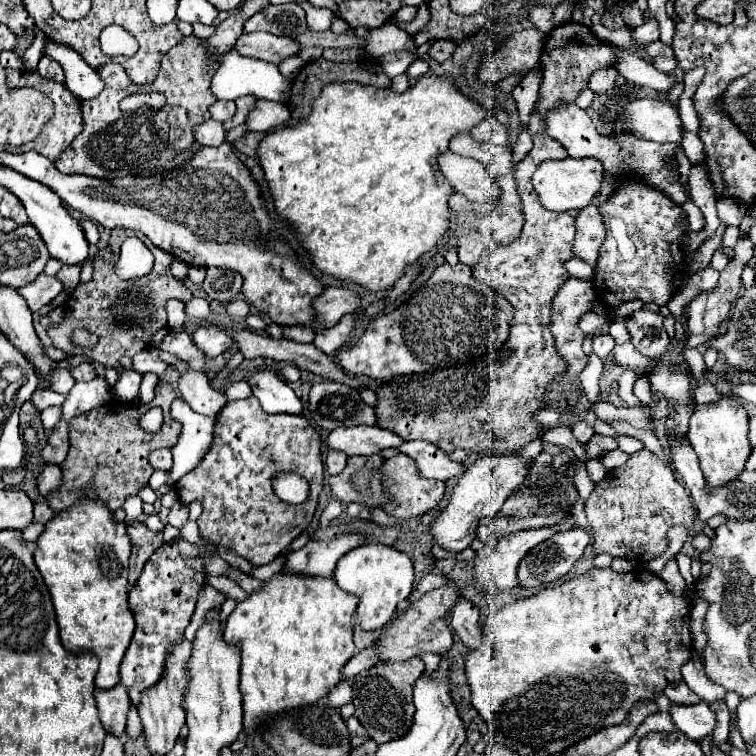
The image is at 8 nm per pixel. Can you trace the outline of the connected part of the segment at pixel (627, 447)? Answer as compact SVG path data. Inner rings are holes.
M616 435L614 439L616 439L616 443L618 443L618 449L620 449L620 451L624 451L624 453L628 453L628 455L636 453L638 449L642 449L642 443L640 443L640 441L636 441L634 437L624 437L624 435Z

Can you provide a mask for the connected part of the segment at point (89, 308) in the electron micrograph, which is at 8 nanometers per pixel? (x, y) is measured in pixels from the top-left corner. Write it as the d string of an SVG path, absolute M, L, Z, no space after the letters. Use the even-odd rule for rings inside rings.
M118 227L118 229L112 231L112 237L110 237L110 247L112 247L112 251L114 251L112 263L104 263L102 259L96 259L96 261L94 261L94 277L92 277L92 281L86 283L86 285L78 285L78 287L70 293L70 297L68 297L68 301L66 301L64 321L62 321L58 327L48 327L48 329L46 329L46 331L48 331L48 337L52 339L52 345L54 345L56 349L64 351L68 357L84 355L84 357L88 357L90 361L102 365L104 369L120 369L120 367L122 367L122 359L132 359L132 357L134 357L136 353L140 353L142 349L150 347L150 345L152 345L152 337L154 337L160 329L166 327L166 323L168 323L168 319L166 319L166 301L178 299L178 301L186 303L186 301L190 301L190 299L194 297L194 295L192 295L192 289L188 289L182 281L178 281L178 279L174 279L174 277L170 275L170 261L172 261L170 253L158 249L158 247L153 245L144 235L140 237L141 240L150 251L154 253L154 267L152 267L152 271L150 271L146 277L140 277L140 279L134 279L134 281L132 281L132 279L128 279L128 281L120 279L120 277L114 273L114 265L116 265L114 261L116 261L118 253L120 253L122 241L124 241L126 237L132 237L132 235L134 235L134 231L128 231L128 229L122 229L122 227ZM78 327L86 327L88 331L92 331L92 333L98 335L100 341L98 341L98 345L96 345L94 349L78 349L78 347L72 347L72 345L70 345L68 337L70 337L70 333L72 333L74 329L78 329Z

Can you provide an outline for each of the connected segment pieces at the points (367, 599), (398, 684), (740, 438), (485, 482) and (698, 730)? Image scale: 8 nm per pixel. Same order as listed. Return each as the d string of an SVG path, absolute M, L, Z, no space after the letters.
M368 543L368 545L352 549L338 561L334 569L334 579L340 589L352 595L358 595L360 603L356 611L358 611L362 629L376 631L376 629L382 629L386 623L390 623L392 615L396 613L398 603L408 599L414 587L414 569L406 553L388 545Z
M412 657L410 661L402 663L378 663L362 673L358 673L352 679L352 689L354 689L354 707L356 707L356 717L360 723L366 727L368 735L376 743L386 743L392 739L402 737L410 725L412 725L412 715L414 715L414 705L412 705L412 685L414 681L424 673L424 661L420 657Z
M722 395L716 403L698 405L690 417L690 427L686 433L692 449L698 453L704 479L710 487L720 487L728 481L734 481L750 457L750 439L748 439L748 411L740 405L738 399Z
M483 455L466 469L454 487L450 503L442 509L438 519L432 523L434 541L446 547L448 551L464 551L476 539L476 527L482 517L496 515L498 509L504 505L510 493L516 493L526 481L526 473L530 473L530 461L514 455Z
M704 701L696 705L672 705L670 715L676 727L696 741L700 741L704 735L710 735L716 727L716 713Z

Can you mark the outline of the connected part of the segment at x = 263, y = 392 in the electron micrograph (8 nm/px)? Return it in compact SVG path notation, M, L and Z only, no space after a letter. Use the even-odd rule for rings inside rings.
M258 371L248 379L254 397L260 401L266 413L288 413L302 415L304 405L292 391L292 387L282 381L276 373Z

